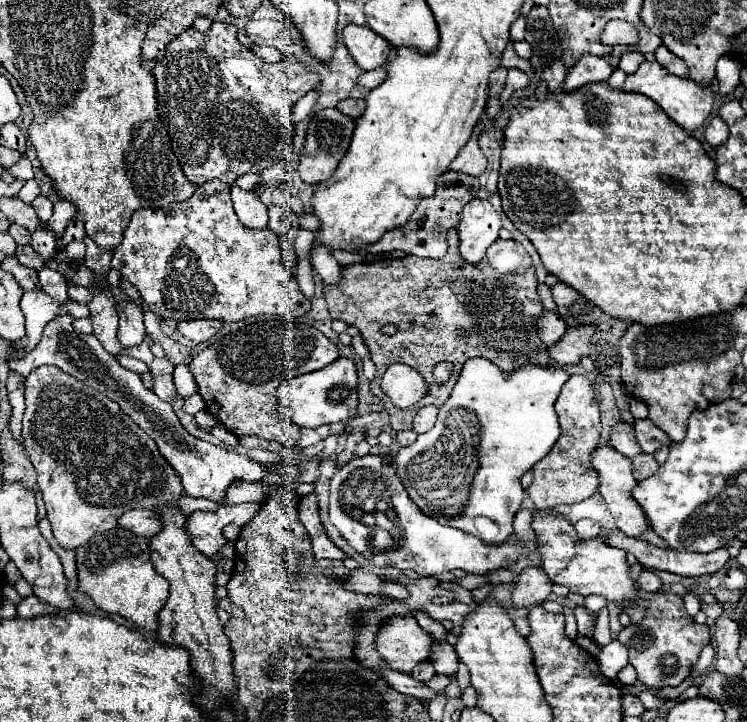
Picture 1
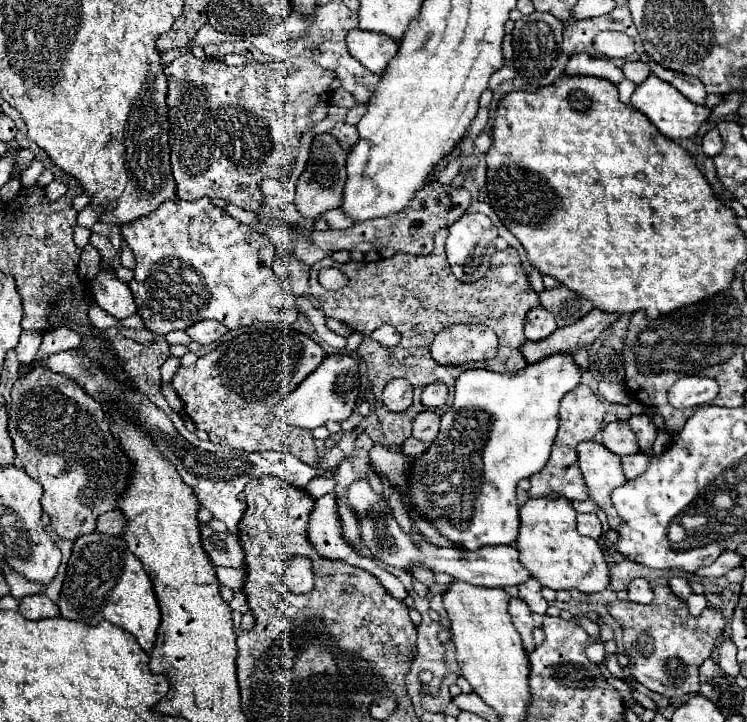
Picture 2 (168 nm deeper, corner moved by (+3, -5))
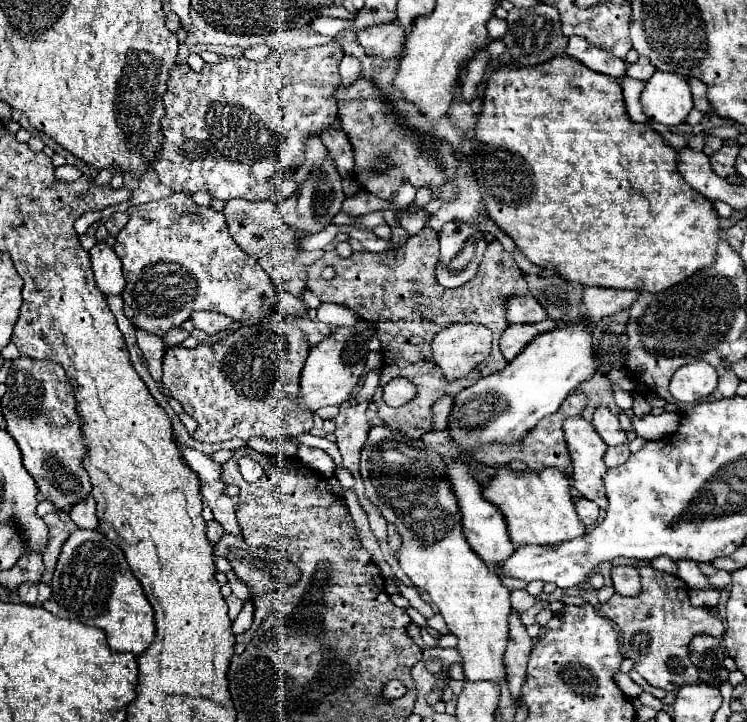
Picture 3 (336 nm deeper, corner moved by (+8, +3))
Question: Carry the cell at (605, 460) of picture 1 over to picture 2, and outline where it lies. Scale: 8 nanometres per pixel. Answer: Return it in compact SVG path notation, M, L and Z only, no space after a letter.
M595 440L579 442L577 458L579 468L585 476L585 484L589 488L589 496L597 502L597 506L605 510L609 526L615 530L617 524L621 524L621 518L617 516L609 496L613 488L625 484L625 476L621 472L621 460Z

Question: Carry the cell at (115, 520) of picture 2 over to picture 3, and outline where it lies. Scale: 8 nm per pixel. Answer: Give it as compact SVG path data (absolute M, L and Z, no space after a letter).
M88 496L84 502L76 504L70 510L70 518L74 520L74 524L78 528L98 528L98 518L96 518L96 502L92 500L92 496Z

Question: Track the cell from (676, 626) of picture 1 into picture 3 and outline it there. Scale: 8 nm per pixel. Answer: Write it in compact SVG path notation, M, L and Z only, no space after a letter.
M644 566L644 588L638 596L634 598L626 598L620 594L614 594L608 602L600 604L598 610L600 614L606 614L614 624L618 624L620 632L622 632L622 646L632 646L632 656L634 656L634 646L640 648L640 652L636 654L636 664L634 670L638 674L642 674L646 678L648 684L662 688L662 690L678 690L684 684L696 684L698 682L698 670L696 666L690 662L688 658L688 644L694 636L698 634L706 634L706 636L714 636L714 638L722 638L724 636L724 624L720 614L710 612L710 608L702 606L702 608L694 608L688 600L688 586L678 578L678 576L670 576L666 572L658 572L652 566Z

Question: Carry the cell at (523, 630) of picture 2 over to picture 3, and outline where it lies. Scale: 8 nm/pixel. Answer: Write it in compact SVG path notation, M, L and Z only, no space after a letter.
M512 610L510 612L510 642L506 648L504 664L508 668L508 688L514 698L520 696L520 686L526 680L526 662L528 662L532 646L534 646L534 640L528 636L526 626L520 620L520 614Z

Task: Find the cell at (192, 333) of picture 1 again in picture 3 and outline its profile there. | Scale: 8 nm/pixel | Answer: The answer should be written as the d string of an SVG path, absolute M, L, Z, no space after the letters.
M194 312L192 322L194 322L194 328L198 328L206 334L216 334L216 332L226 330L228 324L232 322L232 318L228 318L224 314L216 314L216 312Z

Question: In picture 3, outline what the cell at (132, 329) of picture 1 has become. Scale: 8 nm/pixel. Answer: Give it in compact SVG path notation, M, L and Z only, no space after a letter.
M102 242L90 250L90 260L92 260L98 290L104 296L122 294L126 280L122 276L122 264L120 264L120 258L116 256L116 252Z

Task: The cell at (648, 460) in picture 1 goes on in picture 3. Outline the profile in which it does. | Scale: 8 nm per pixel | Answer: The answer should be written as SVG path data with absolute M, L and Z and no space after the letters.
M624 444L624 446L608 448L608 452L606 452L606 456L604 456L604 462L606 462L606 466L612 468L612 466L624 464L628 458L630 458L630 450L628 450L628 446Z

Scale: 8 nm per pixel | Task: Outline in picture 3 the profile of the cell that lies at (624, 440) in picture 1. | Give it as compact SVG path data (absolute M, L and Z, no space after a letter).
M596 408L594 416L592 416L592 424L608 446L620 446L620 444L628 442L626 432L620 428L618 416L612 414L608 408Z

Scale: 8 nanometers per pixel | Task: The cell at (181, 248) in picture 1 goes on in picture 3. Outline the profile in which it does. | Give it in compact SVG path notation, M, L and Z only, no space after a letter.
M174 192L156 202L130 206L128 218L128 224L116 236L114 252L124 264L124 314L136 328L164 338L172 328L178 328L184 320L188 320L194 310L220 312L232 320L266 318L274 312L276 288L270 276L258 264L256 256L248 256L240 246L234 244L232 236L228 236L228 226L224 224L222 212L210 206L198 206L190 192Z

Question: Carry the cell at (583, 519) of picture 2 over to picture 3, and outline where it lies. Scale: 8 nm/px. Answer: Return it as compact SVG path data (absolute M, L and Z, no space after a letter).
M580 498L580 500L576 502L576 512L578 512L580 520L582 520L586 526L594 524L596 518L598 518L598 506L596 506L594 502L586 500L586 498Z

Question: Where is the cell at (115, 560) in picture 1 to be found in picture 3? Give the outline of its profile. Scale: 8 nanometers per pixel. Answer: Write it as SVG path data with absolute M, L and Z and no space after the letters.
M74 530L64 542L52 578L52 598L44 604L58 618L96 626L106 632L114 652L142 654L154 640L154 610L126 564L124 552L100 530Z

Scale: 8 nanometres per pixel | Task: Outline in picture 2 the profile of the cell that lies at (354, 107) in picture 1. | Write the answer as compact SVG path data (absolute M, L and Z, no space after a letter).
M345 122L335 124L335 128L333 128L331 132L333 132L333 138L339 142L339 146L341 146L345 152L349 152L349 150L357 144L357 140L359 140L357 128L351 126L351 124L345 124Z

